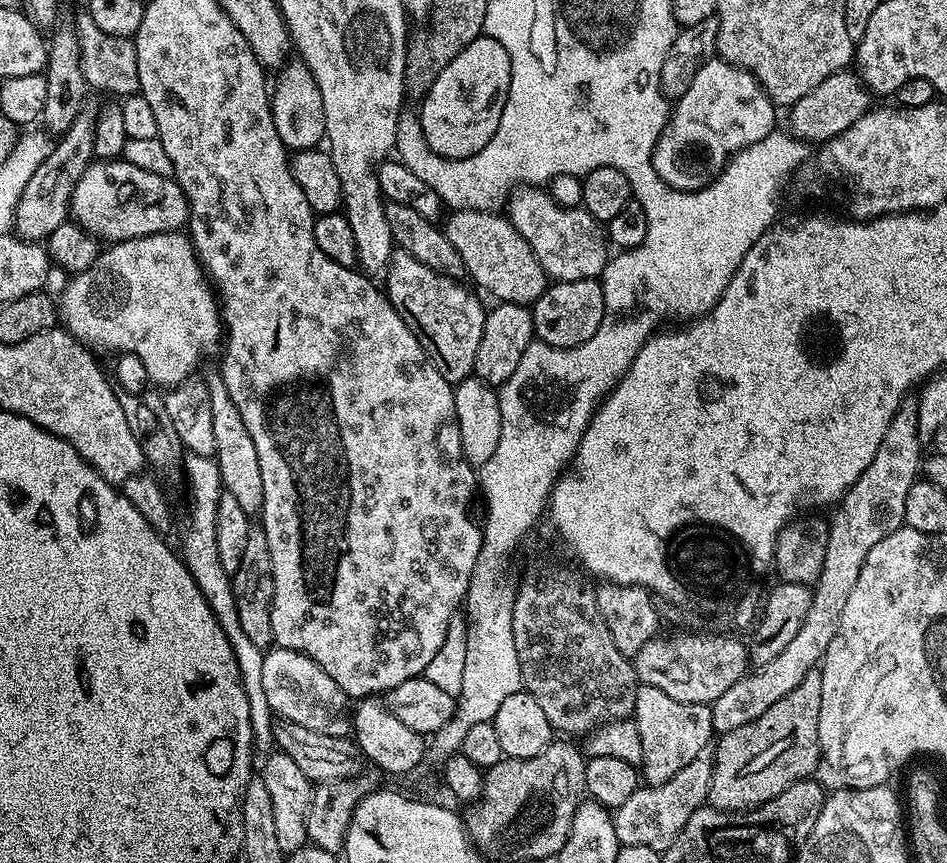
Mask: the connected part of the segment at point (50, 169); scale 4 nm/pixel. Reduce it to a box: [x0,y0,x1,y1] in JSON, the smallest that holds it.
[12,106,97,241]

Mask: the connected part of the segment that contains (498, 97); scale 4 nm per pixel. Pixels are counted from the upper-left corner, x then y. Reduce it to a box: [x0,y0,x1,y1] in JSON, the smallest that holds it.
[418,34,511,160]

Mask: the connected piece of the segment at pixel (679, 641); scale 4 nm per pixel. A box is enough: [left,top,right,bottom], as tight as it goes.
[634,632,750,706]

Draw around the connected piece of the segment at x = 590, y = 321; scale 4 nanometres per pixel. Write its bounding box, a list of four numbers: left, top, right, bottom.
[531,279,604,348]

